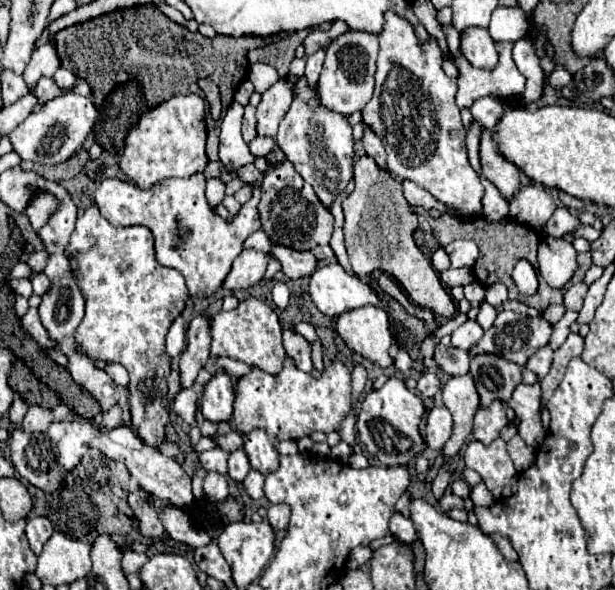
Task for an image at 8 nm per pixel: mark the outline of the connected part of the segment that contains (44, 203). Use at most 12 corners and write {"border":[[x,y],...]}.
{"border":[[39,193],[25,209],[39,231],[55,209],[51,193]]}

